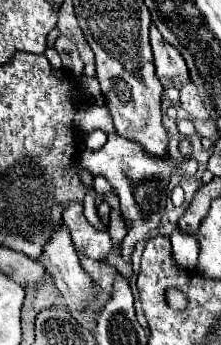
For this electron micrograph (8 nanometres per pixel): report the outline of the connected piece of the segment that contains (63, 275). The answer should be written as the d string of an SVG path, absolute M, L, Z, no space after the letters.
M67 227L55 231L39 261L45 265L47 273L53 275L53 281L71 311L83 311L91 303L95 283L79 265L79 255L75 253Z

